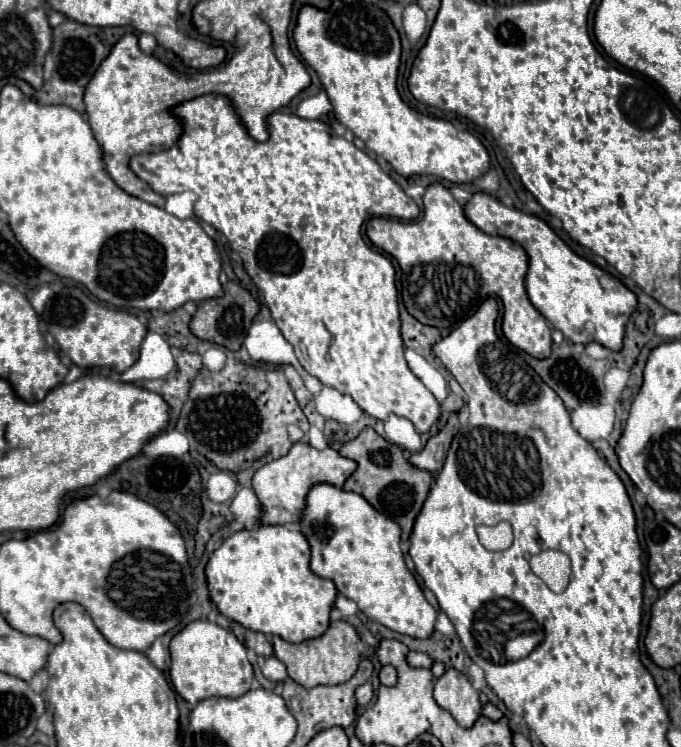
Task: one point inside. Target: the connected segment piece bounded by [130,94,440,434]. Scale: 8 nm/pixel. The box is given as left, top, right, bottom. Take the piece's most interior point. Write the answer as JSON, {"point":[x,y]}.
{"point":[293,207]}

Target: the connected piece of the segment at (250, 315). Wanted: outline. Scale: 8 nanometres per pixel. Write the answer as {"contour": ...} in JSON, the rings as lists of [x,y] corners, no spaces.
{"contour":[[[228,282],[224,286],[224,296],[220,298],[210,298],[204,300],[196,314],[192,316],[190,322],[190,330],[194,336],[198,336],[200,340],[218,344],[226,350],[238,350],[244,344],[244,336],[248,336],[248,328],[252,326],[252,320],[256,318],[256,314],[260,312],[258,302],[250,296],[250,292],[246,288],[240,286],[240,282]]]}

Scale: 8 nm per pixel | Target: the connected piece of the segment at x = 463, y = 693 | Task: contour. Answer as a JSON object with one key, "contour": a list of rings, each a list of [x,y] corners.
{"contour":[[[448,668],[434,686],[434,700],[448,710],[462,728],[470,728],[480,716],[480,694],[456,668]]]}

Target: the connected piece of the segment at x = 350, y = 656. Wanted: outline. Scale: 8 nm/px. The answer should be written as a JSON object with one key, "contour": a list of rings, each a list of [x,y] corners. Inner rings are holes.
{"contour":[[[332,620],[328,630],[314,638],[306,640],[304,644],[290,644],[278,636],[272,636],[272,646],[276,658],[286,666],[288,676],[296,680],[304,688],[312,688],[318,684],[340,684],[344,680],[350,680],[358,668],[360,662],[360,650],[358,650],[358,634],[352,624],[344,620]]]}

